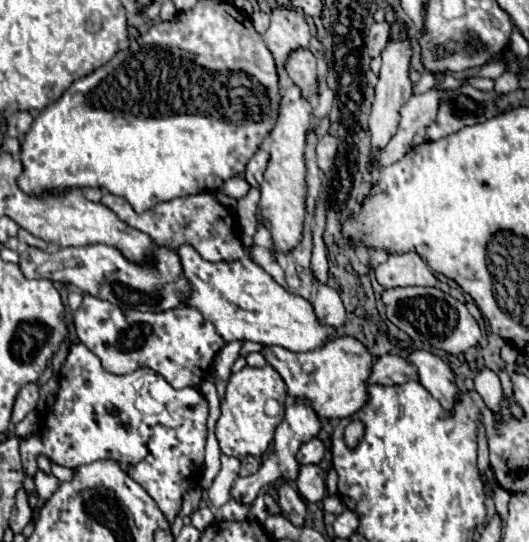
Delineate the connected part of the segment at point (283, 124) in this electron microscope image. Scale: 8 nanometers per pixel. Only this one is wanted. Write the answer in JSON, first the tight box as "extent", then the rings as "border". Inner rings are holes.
{"extent":[261,86,311,252],"border":[[[283,86],[281,108],[277,122],[269,134],[269,166],[265,170],[265,180],[261,184],[261,216],[271,222],[271,234],[277,252],[289,252],[301,242],[303,218],[305,218],[305,138],[311,122],[311,100],[303,98],[299,88]]]}

